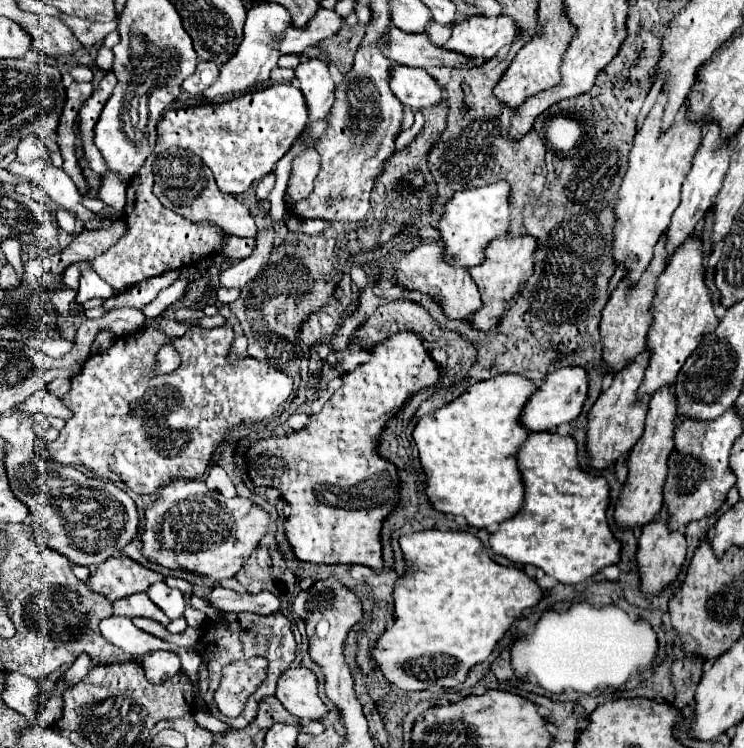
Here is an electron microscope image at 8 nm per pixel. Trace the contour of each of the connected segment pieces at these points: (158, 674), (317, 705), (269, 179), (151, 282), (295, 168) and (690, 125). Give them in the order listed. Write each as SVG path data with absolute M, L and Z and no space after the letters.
M159 651L159 653L151 653L147 657L131 657L131 659L139 665L143 665L143 673L147 673L147 679L155 681L155 683L165 681L181 671L179 657L169 651Z
M293 667L281 673L275 697L291 715L317 721L327 713L325 703L317 695L317 687L319 687L317 677L309 669Z
M275 173L265 175L265 177L259 181L259 185L257 185L257 197L259 197L259 199L267 199L267 195L269 195L271 189L273 189L273 185L275 185Z
M175 269L175 271L165 271L157 277L145 279L141 283L137 283L135 287L131 287L131 291L127 291L125 295L115 295L115 297L107 299L103 303L103 309L105 309L105 313L111 311L111 309L117 309L117 307L137 307L137 309L141 309L141 307L149 305L161 289L173 285L179 277L181 277L181 271Z
M307 147L291 161L285 203L293 205L293 203L305 199L313 189L313 181L315 181L317 173L319 173L319 153L311 147Z
M659 93L641 131L635 135L635 143L629 153L629 169L617 191L617 203L613 207L613 213L615 213L613 259L615 259L615 267L617 269L621 267L625 271L623 279L627 279L629 285L635 285L639 281L639 277L643 275L645 267L649 265L653 257L655 243L667 231L671 213L679 205L683 179L687 177L691 169L693 155L697 147L701 145L701 137L703 137L701 133L703 127L699 127L697 121L689 121L685 115L675 127L661 133L659 127L661 127L665 103L667 103L667 97Z

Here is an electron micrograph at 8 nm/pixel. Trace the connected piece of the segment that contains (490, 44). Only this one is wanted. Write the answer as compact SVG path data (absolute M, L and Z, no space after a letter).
M473 15L453 25L453 33L443 47L455 53L463 53L469 59L489 61L501 47L511 45L517 37L519 35L511 17Z

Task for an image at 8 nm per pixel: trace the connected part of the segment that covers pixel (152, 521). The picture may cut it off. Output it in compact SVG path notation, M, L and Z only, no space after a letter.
M173 481L147 505L141 533L141 553L147 561L185 569L213 581L237 575L243 561L253 553L269 525L269 513L243 497L223 497L207 489L203 481Z

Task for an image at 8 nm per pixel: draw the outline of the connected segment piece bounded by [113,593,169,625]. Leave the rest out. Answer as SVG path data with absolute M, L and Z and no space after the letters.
M133 593L131 597L113 601L113 613L123 617L149 617L163 625L169 623L169 617L147 597L147 593Z

